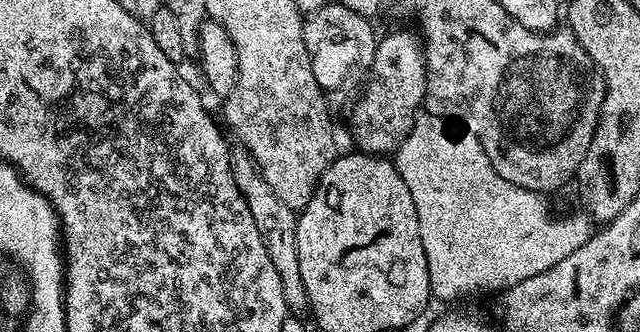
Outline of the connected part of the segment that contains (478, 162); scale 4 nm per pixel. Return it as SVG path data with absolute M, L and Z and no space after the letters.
M429 113L419 114L414 121L412 133L396 152L396 166L400 177L404 177L404 185L408 185L408 193L412 195L412 205L416 205L416 217L420 225L420 241L424 245L424 257L428 261L428 277L430 278L430 293L435 300L438 299L458 299L461 295L470 295L473 291L495 291L501 292L507 287L516 285L520 281L528 281L528 277L536 277L536 273L544 273L548 269L555 267L568 253L576 253L580 245L584 245L590 239L592 234L591 222L584 217L582 219L553 219L550 216L550 207L545 203L543 196L537 191L529 191L520 185L512 185L512 181L504 181L500 173L492 169L484 149L471 135L459 133L453 135L449 131L447 120L437 119L435 115Z

